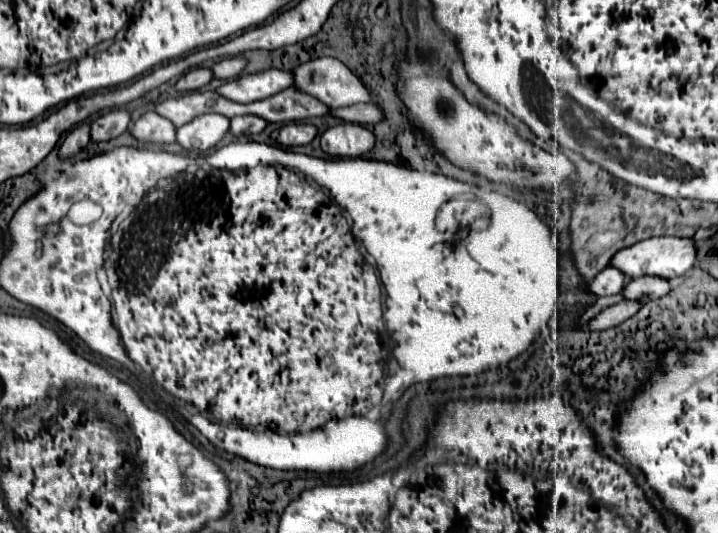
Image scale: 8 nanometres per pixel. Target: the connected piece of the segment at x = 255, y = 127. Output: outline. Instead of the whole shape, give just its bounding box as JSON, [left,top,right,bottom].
[230,115,268,135]

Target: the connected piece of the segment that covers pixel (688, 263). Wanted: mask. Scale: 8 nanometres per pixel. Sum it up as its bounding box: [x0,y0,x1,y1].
[612,237,696,279]

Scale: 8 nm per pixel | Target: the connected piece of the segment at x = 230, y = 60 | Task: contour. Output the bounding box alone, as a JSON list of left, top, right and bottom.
[212,57,248,79]

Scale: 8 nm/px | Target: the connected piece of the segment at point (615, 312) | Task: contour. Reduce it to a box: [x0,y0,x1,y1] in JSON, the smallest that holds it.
[586,299,642,331]

